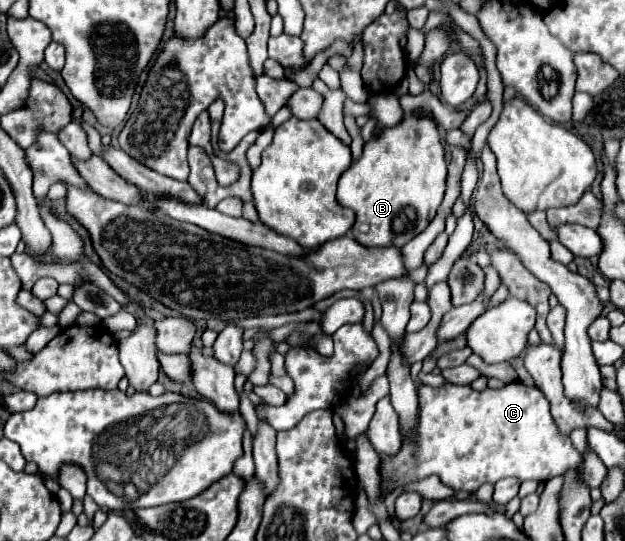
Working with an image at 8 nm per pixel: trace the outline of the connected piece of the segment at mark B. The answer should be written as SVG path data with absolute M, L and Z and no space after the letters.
M415 114L405 116L395 128L385 128L379 138L373 138L365 144L363 156L341 176L337 188L337 200L355 210L355 224L351 228L353 238L367 248L375 246L405 246L411 238L421 234L427 224L435 218L435 212L445 194L447 180L447 162L441 146L441 136L431 118L417 118Z

